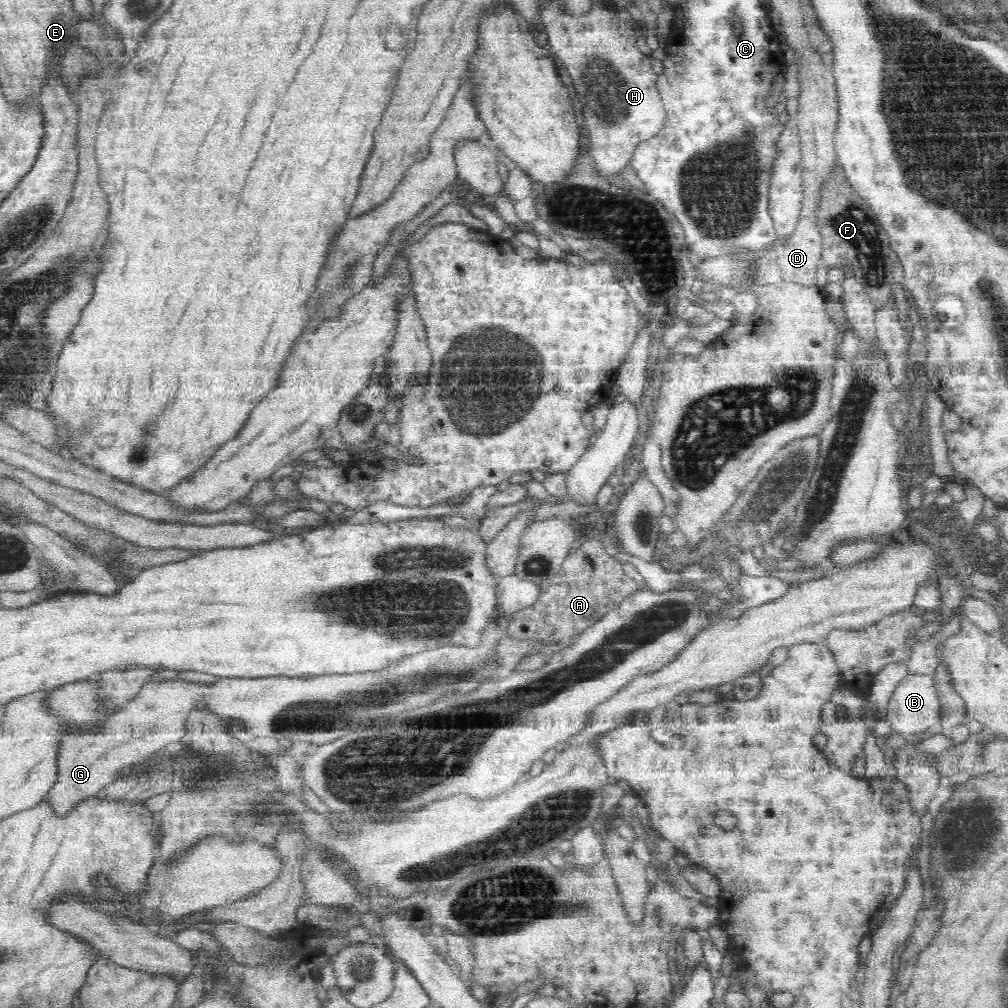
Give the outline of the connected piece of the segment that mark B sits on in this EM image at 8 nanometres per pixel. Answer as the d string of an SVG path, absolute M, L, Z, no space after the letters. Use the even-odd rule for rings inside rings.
M911 673L904 676L896 684L896 688L890 694L888 702L884 702L884 719L890 724L892 730L902 735L917 734L932 728L936 724L940 725L940 702L936 699L932 676Z

